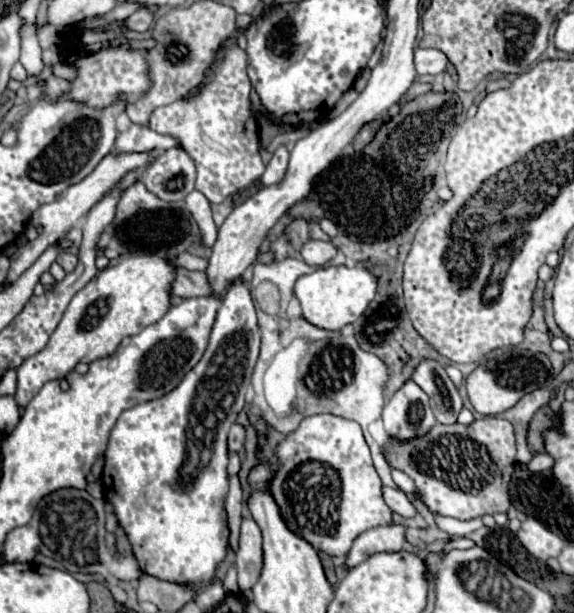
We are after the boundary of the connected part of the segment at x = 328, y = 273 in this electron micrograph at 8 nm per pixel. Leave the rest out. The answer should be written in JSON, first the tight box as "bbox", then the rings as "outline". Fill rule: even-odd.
{"bbox":[294,263,378,331],"outline":[[[366,263],[354,265],[340,265],[340,267],[320,267],[310,275],[304,275],[296,281],[294,293],[302,305],[302,317],[316,327],[338,331],[348,323],[354,323],[374,299],[378,287],[378,277],[372,275]]]}

